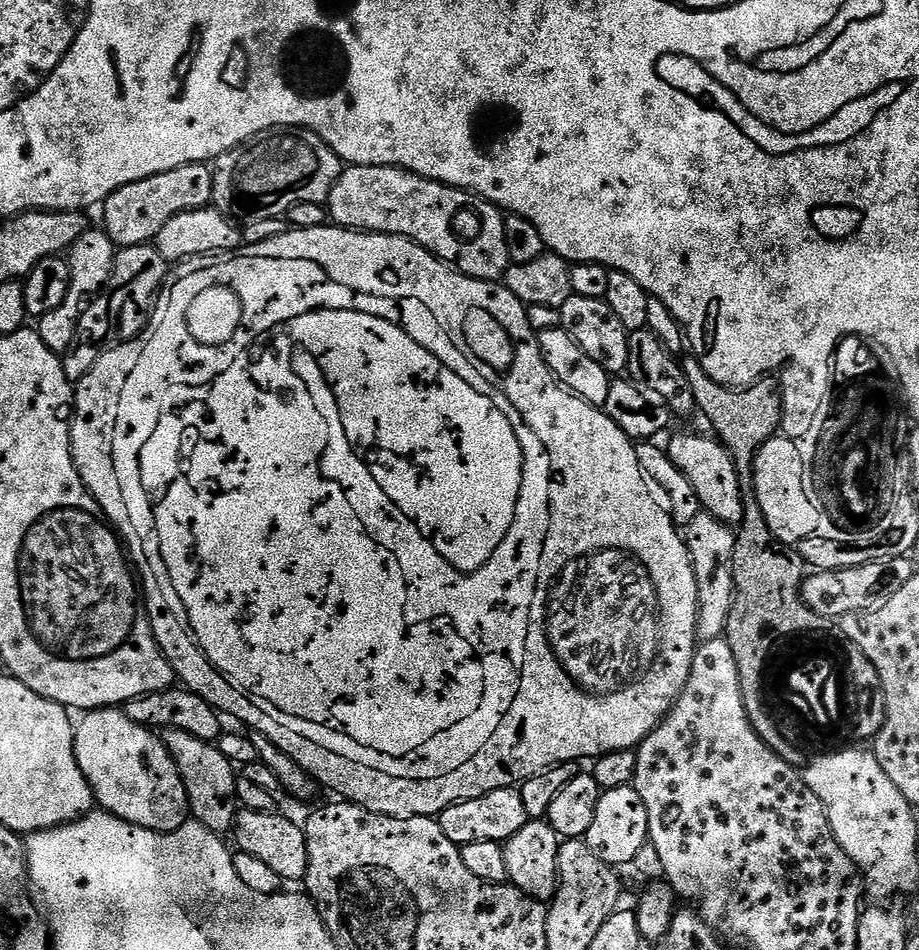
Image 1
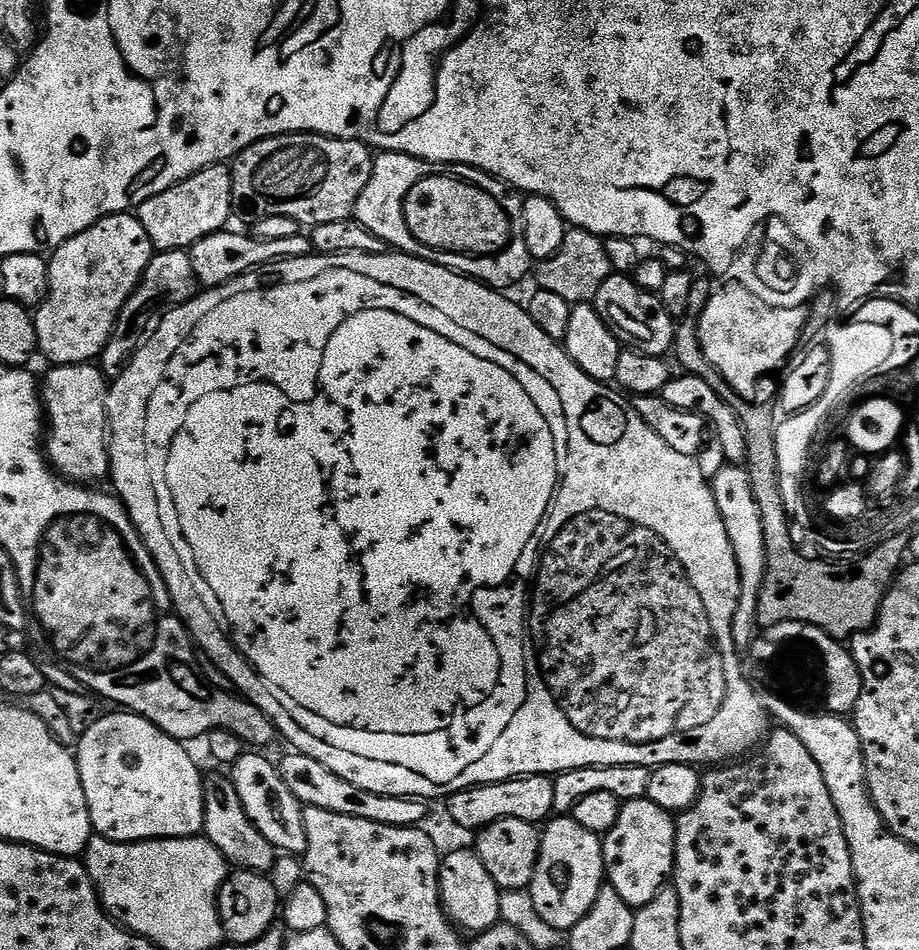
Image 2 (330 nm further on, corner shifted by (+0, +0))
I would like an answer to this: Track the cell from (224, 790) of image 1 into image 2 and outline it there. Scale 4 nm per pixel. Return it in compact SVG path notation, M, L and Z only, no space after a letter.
M212 772L204 776L203 835L223 854L233 869L268 874L276 865L277 849L258 831L254 822L250 822L242 806L242 798L238 798L238 790L234 790L231 775Z

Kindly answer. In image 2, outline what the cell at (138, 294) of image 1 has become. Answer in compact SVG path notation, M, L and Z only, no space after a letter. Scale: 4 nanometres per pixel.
M187 251L161 252L153 255L150 266L142 274L140 284L132 291L116 319L116 328L106 346L100 351L98 367L105 377L115 378L124 371L126 361L144 343L150 326L155 325L164 313L177 308L197 295L198 285L191 255Z

